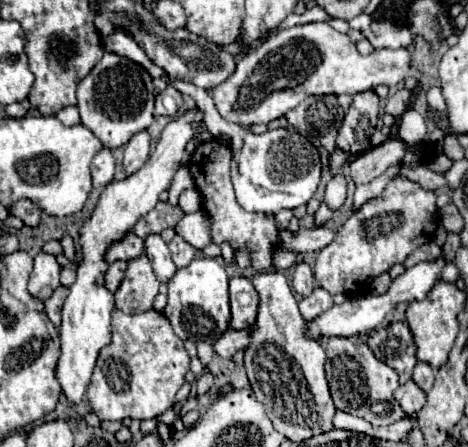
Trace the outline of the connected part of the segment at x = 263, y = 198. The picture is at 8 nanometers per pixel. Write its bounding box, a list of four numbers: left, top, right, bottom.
[166,76,320,214]

